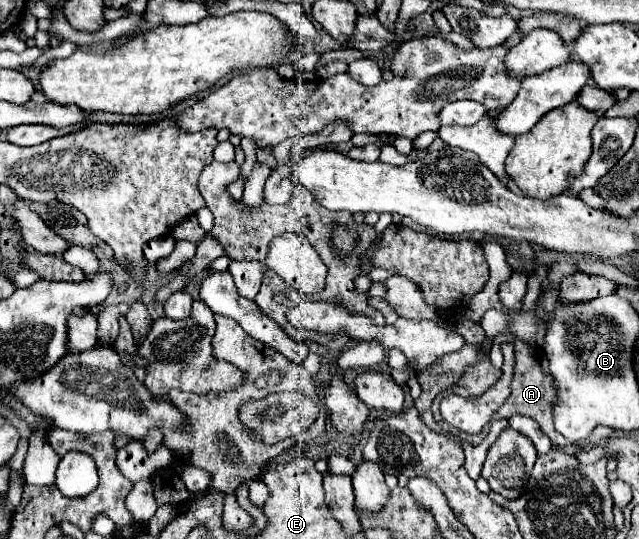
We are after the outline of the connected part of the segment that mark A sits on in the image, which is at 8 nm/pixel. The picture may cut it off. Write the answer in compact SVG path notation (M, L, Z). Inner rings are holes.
M517 340L515 342L515 372L513 372L513 380L511 380L511 394L505 400L505 404L495 412L493 420L511 418L515 414L529 416L535 422L539 422L541 430L551 438L551 442L555 446L565 446L567 438L563 438L553 426L551 406L553 406L555 398L557 398L557 390L553 388L553 376L551 376L551 372L547 368L547 358L545 358L543 348L541 346L531 346L531 344L523 342L523 340Z

